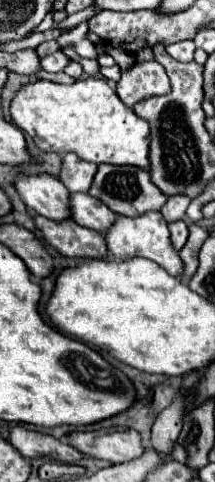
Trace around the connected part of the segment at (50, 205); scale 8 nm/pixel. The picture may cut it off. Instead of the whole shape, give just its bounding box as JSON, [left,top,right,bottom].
[16,175,72,221]

